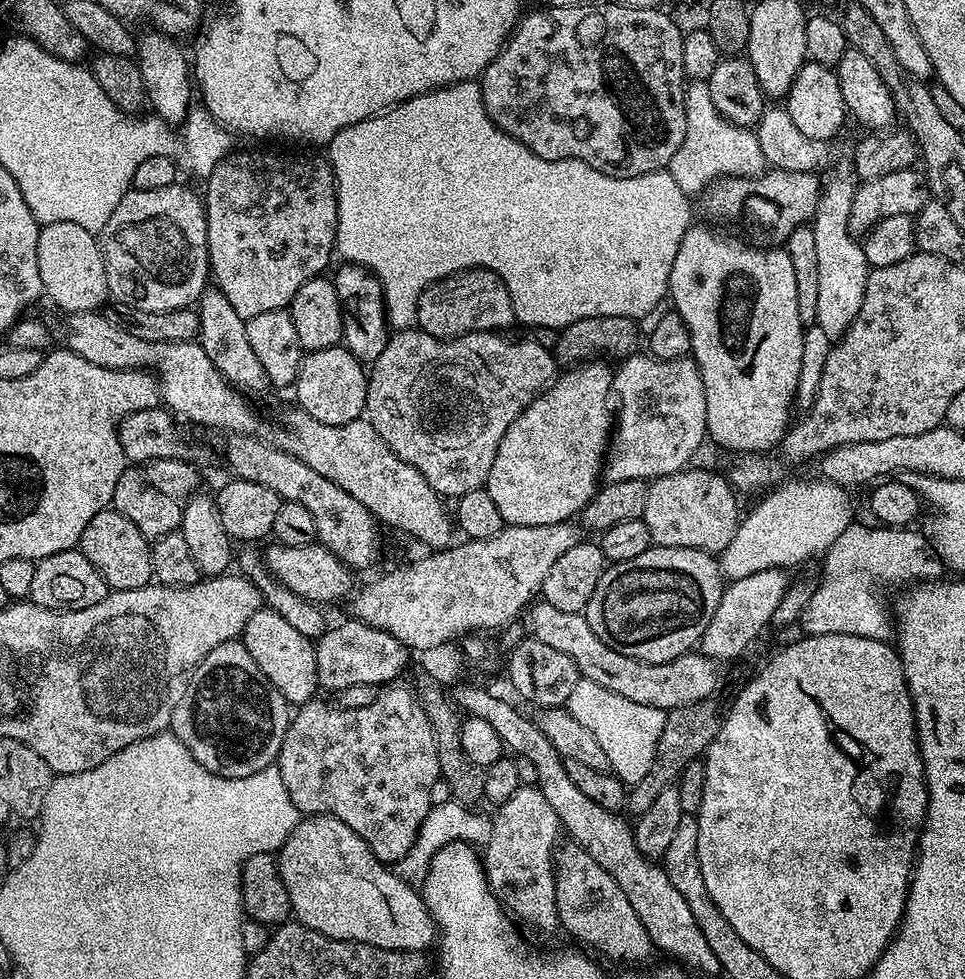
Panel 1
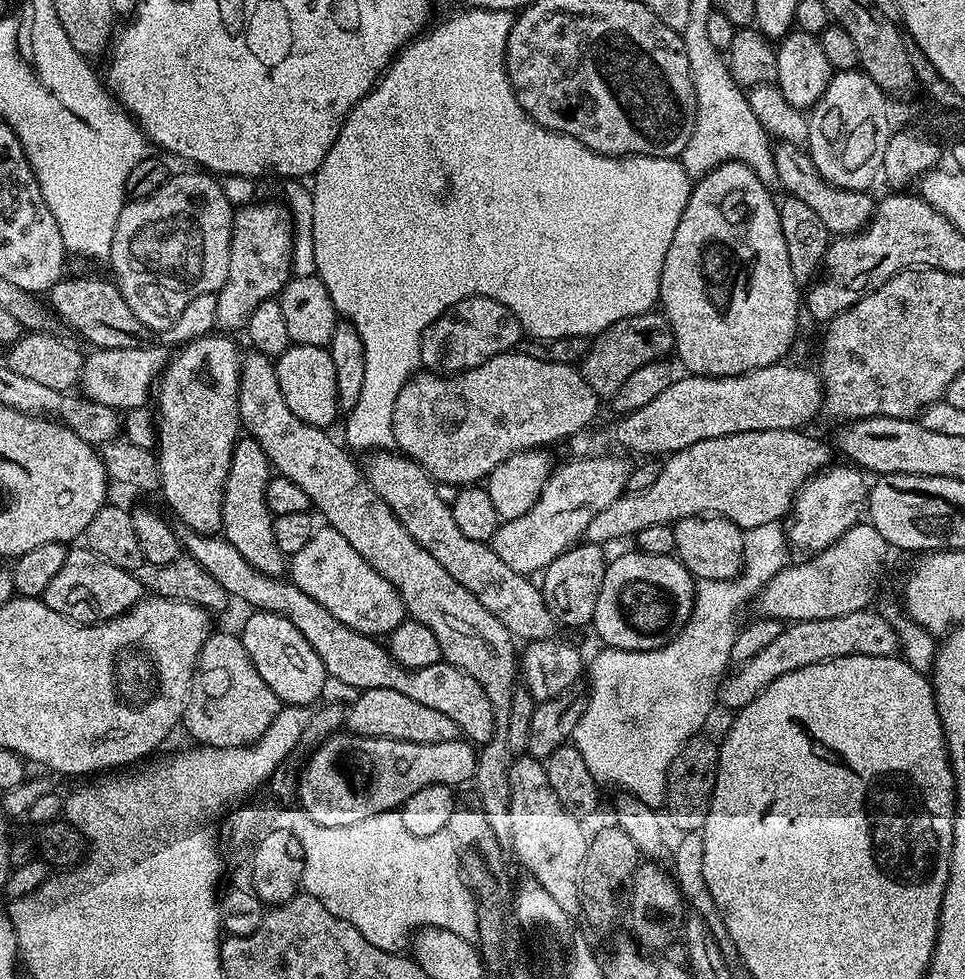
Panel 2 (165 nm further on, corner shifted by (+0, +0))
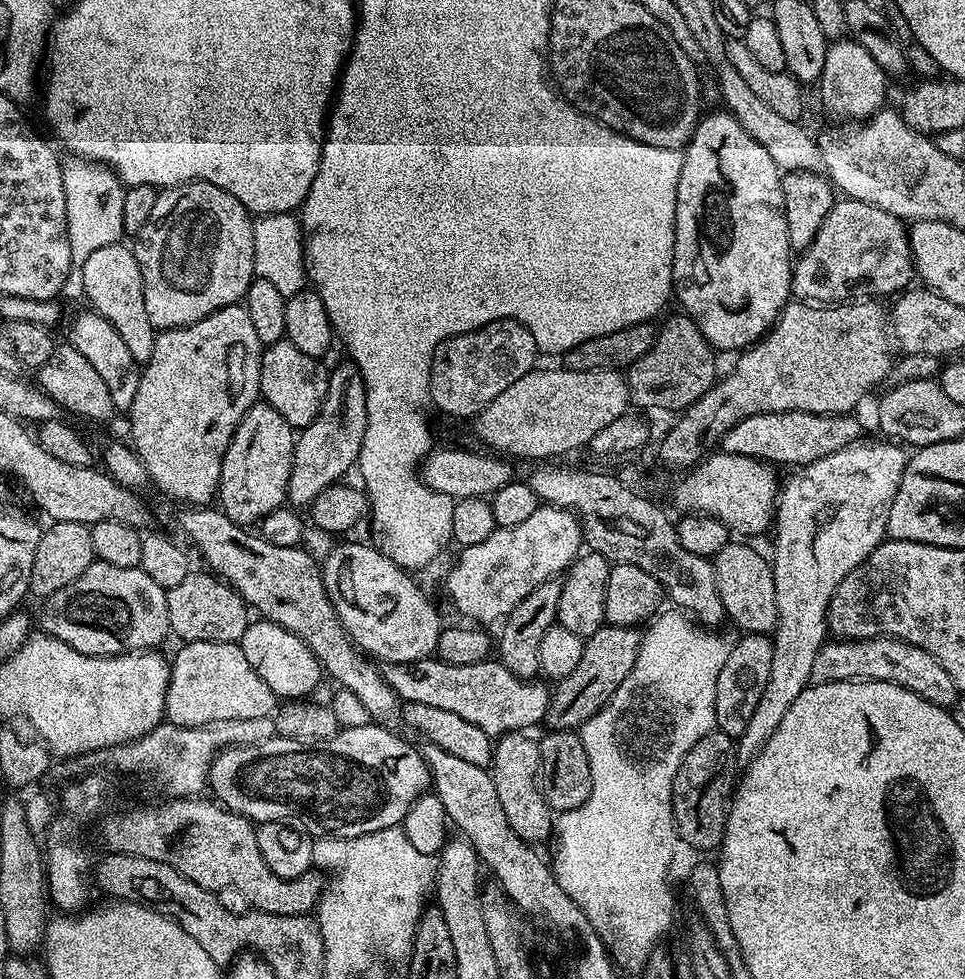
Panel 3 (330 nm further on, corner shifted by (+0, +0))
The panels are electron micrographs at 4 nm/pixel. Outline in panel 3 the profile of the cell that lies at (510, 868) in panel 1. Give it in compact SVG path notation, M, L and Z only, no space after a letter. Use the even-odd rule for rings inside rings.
M527 731L508 732L495 741L492 749L490 771L494 790L498 790L498 799L502 801L502 810L506 810L508 824L529 842L544 840L553 835L554 813L540 792L540 746L531 740Z

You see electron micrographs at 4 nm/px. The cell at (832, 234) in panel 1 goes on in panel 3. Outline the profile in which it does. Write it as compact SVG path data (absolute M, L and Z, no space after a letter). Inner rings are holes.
M841 38L831 45L826 54L826 66L822 66L822 74L818 81L820 100L828 112L833 112L844 122L859 122L879 112L885 107L884 71L862 50L862 46L851 38Z

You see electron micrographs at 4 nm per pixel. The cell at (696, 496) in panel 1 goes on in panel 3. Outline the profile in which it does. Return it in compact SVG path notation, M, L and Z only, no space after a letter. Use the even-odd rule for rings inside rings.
M730 542L718 550L711 561L717 593L724 607L725 617L733 620L744 634L768 634L776 627L776 599L771 563L748 542Z

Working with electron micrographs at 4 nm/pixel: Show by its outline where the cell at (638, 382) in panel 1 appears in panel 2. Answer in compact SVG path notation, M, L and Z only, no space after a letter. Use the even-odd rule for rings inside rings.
M595 454L569 461L569 464L561 468L559 465L549 475L538 502L534 502L534 506L530 506L522 518L503 521L492 536L492 549L498 558L502 558L502 562L506 562L506 566L510 566L510 570L525 574L543 573L550 562L554 562L554 558L561 556L583 537L590 522L602 510L606 510L610 502L625 495L630 464L622 457Z

